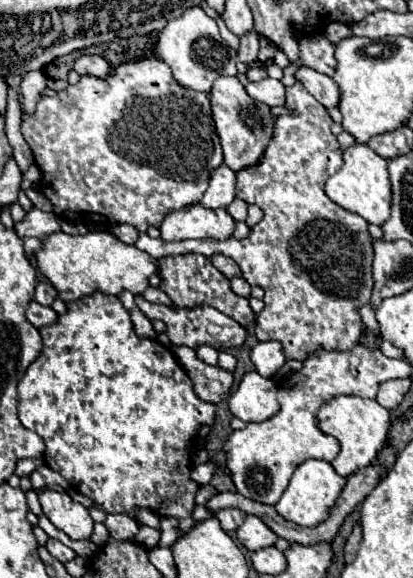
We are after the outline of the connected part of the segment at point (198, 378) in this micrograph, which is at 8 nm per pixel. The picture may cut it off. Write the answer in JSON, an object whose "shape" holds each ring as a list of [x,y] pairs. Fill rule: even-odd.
{"shape":[[[173,346],[173,354],[185,366],[185,370],[187,370],[187,374],[189,374],[193,386],[195,386],[195,392],[201,400],[219,404],[223,398],[227,398],[227,394],[231,390],[231,384],[233,384],[233,374],[231,372],[201,362],[195,356],[195,350],[191,350],[187,346]],[[211,382],[217,382],[221,388],[209,386]]]}

